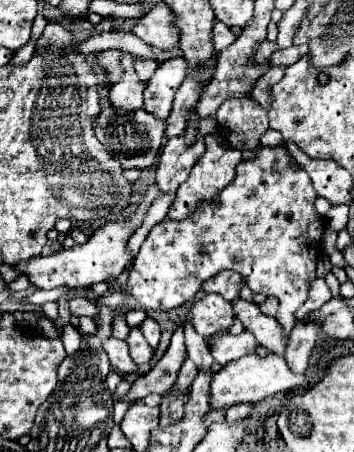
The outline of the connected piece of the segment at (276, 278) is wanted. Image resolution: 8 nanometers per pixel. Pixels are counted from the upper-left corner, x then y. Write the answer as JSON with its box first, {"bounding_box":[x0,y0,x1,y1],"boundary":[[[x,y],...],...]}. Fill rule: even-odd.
{"bounding_box":[24,146,324,334],"boundary":[[[262,146],[262,150],[252,160],[242,160],[238,164],[236,178],[220,192],[216,202],[204,206],[202,212],[196,212],[180,222],[164,218],[160,224],[156,224],[148,234],[148,238],[144,240],[144,244],[140,246],[140,252],[134,258],[124,288],[116,288],[108,296],[98,296],[92,292],[92,288],[60,286],[58,290],[34,290],[34,294],[26,296],[24,300],[28,304],[42,306],[46,302],[58,302],[58,298],[62,296],[80,292],[84,298],[92,302],[106,302],[106,306],[110,308],[122,308],[126,304],[126,298],[132,296],[134,300],[138,300],[138,306],[142,310],[168,312],[192,300],[208,278],[216,276],[222,270],[234,270],[244,276],[244,282],[246,286],[252,288],[252,292],[264,296],[276,296],[280,300],[280,310],[276,314],[276,320],[282,324],[286,334],[290,334],[290,330],[296,324],[294,312],[306,302],[308,282],[316,278],[316,258],[320,256],[320,236],[324,232],[322,216],[314,210],[316,190],[312,186],[312,180],[304,170],[292,168],[290,160],[292,156],[284,146],[278,148]]]}

